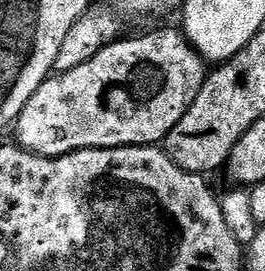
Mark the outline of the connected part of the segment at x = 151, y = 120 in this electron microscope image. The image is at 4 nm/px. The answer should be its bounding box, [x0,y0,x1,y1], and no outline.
[16,31,208,156]

